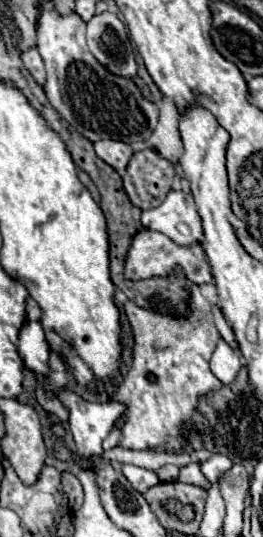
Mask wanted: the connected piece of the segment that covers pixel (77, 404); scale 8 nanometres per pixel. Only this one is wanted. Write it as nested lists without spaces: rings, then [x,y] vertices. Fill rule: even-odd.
[[[68,389],[56,391],[56,397],[68,409],[76,453],[102,453],[102,441],[124,407],[120,403],[92,403]]]

